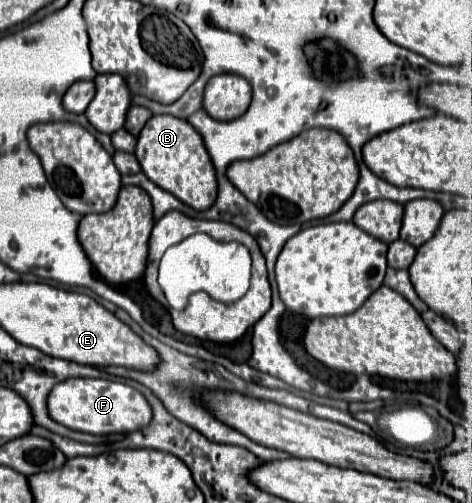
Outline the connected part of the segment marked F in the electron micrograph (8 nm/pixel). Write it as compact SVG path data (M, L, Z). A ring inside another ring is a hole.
M69 378L67 382L59 382L51 390L47 406L55 422L87 434L135 432L149 426L153 418L153 410L141 392L127 384L103 378Z

